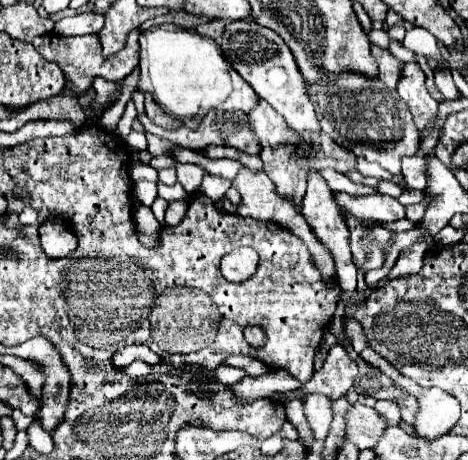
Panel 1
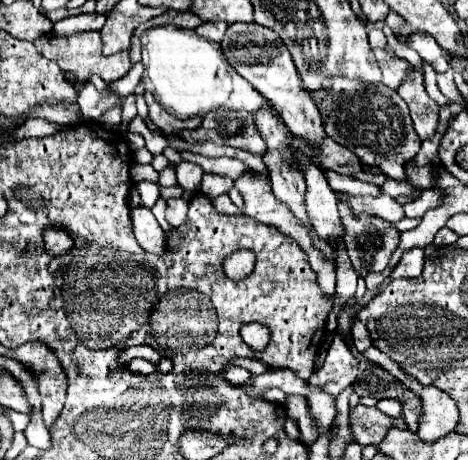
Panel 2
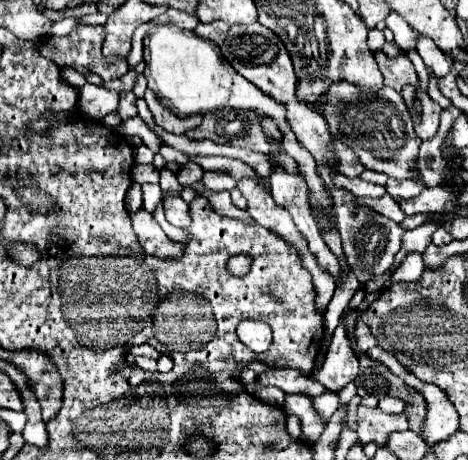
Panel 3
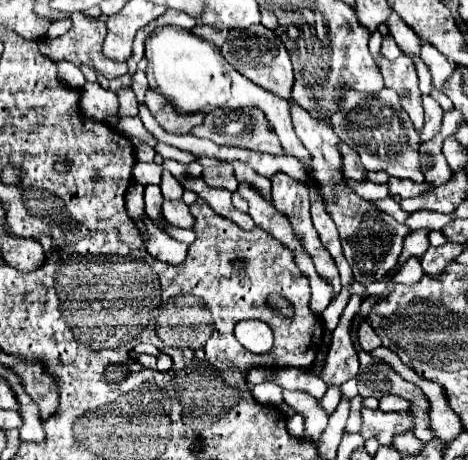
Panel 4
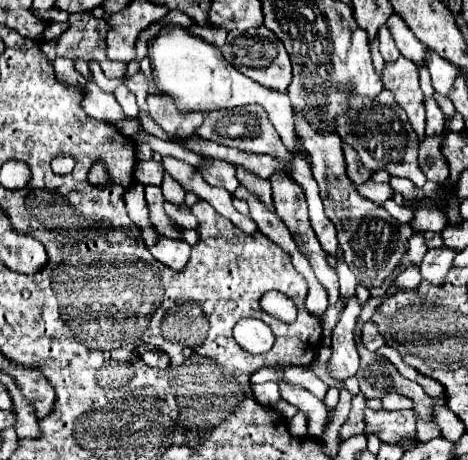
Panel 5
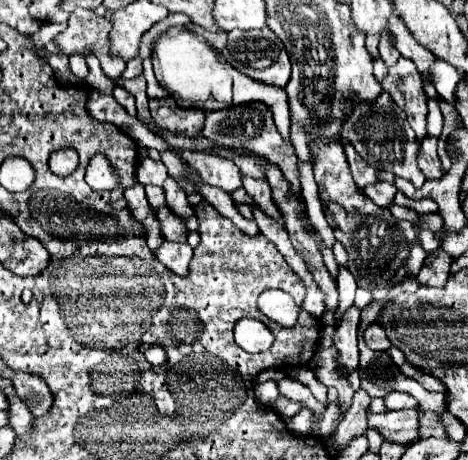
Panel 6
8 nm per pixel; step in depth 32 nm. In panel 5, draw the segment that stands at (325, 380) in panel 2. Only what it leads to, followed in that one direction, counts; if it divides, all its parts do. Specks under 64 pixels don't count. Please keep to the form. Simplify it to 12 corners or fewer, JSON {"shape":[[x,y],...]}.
{"shape":[[352,298],[332,332],[328,374],[348,380],[358,372],[354,328],[360,302]]}

